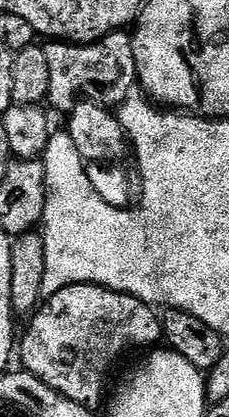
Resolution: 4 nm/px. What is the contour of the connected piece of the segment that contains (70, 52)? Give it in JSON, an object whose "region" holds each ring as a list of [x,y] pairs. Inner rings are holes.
{"region":[[[125,30],[113,31],[111,35],[104,37],[98,43],[67,45],[58,41],[51,47],[54,48],[49,48],[48,51],[50,57],[49,106],[52,105],[63,113],[69,113],[79,102],[80,97],[85,97],[99,105],[119,102],[118,94],[126,87],[126,75],[122,72],[122,63],[118,59],[130,61],[134,57],[134,44]]]}

